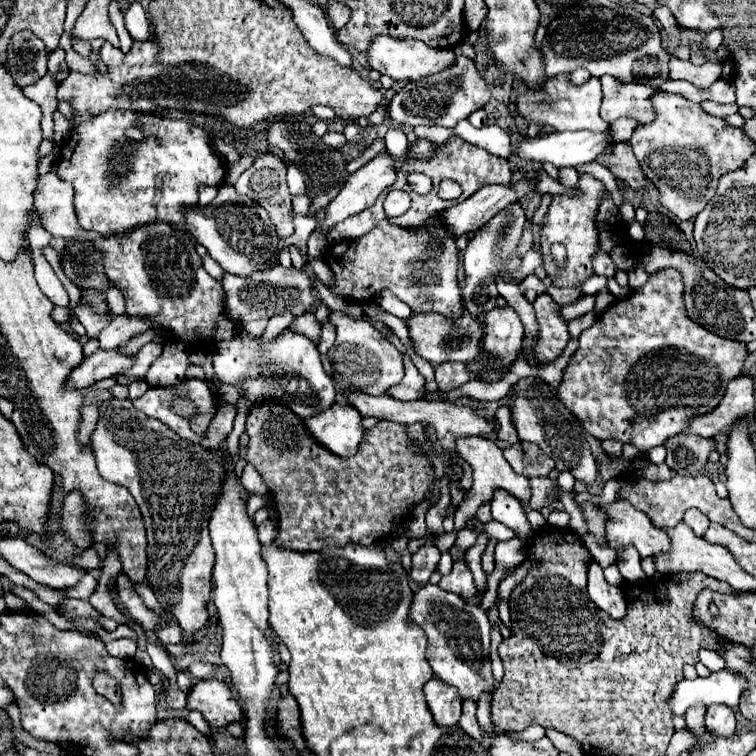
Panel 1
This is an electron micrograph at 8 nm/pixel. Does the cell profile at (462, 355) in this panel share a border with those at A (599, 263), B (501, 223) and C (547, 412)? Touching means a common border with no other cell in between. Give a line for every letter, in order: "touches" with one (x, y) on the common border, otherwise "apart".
A: apart
B: touches (471, 315)
C: apart

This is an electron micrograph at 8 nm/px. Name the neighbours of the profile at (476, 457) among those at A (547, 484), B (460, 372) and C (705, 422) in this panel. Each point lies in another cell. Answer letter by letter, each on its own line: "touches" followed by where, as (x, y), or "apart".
A: touches (530, 491)
B: apart
C: apart

